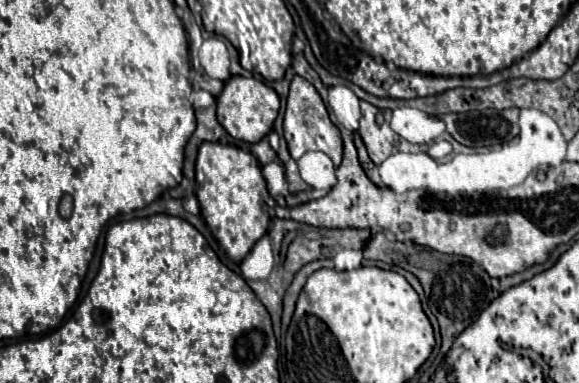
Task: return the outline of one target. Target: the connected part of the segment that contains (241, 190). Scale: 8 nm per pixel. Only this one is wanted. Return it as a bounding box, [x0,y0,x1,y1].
[197,143,271,261]

